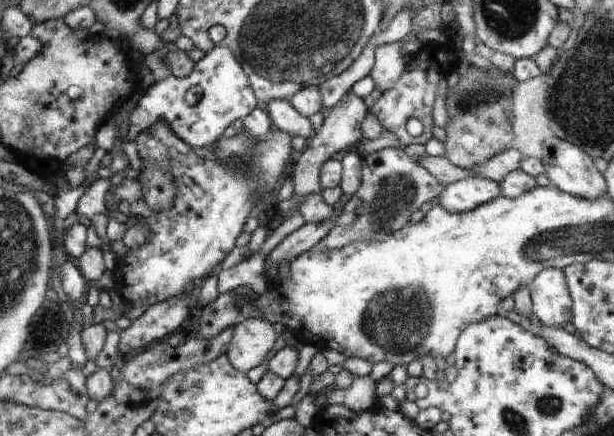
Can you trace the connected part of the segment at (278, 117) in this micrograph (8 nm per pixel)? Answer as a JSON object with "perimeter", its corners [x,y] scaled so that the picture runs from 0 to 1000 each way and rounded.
{"perimeter":[[[446,227],[427,245],[438,264],[443,284],[464,307],[472,307],[476,314],[492,312],[500,326],[510,317],[513,298],[507,278],[493,261],[487,261],[472,232]]]}

